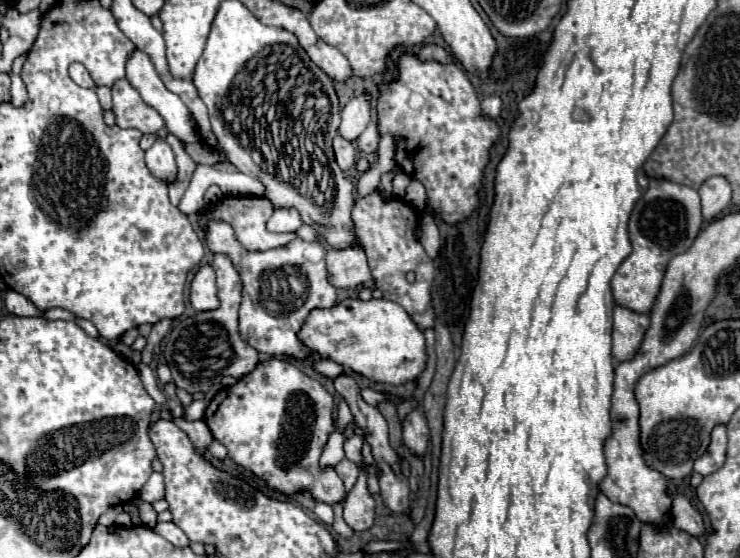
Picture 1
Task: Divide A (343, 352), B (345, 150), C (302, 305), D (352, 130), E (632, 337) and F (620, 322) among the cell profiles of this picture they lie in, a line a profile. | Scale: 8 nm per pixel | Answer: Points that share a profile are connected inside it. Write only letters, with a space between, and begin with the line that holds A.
A
B
C
D
E F

